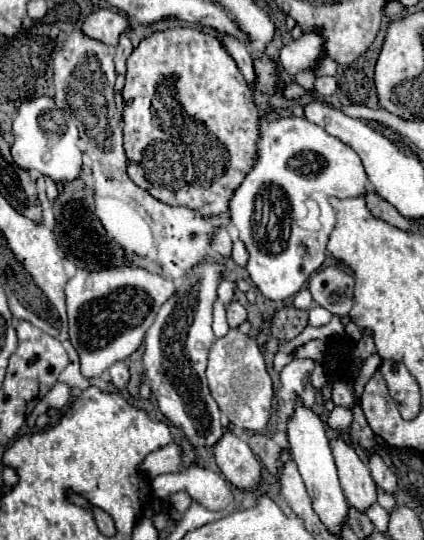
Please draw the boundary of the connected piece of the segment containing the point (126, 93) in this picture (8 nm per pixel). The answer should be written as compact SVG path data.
M183 26L155 32L149 38L143 38L141 44L127 58L127 82L123 88L123 102L125 102L123 138L125 138L127 160L129 160L129 178L139 188L147 190L153 198L157 198L169 206L187 206L191 210L201 212L203 216L213 216L213 214L225 212L229 208L229 198L231 198L233 190L241 184L241 178L245 178L245 174L249 172L249 166L253 166L253 158L257 152L257 140L259 140L259 114L257 114L257 106L253 106L249 84L245 82L243 74L237 70L237 64L233 62L233 58L229 58L229 54L225 54L225 48L221 46L221 42L211 34L203 34L199 30L183 28Z

